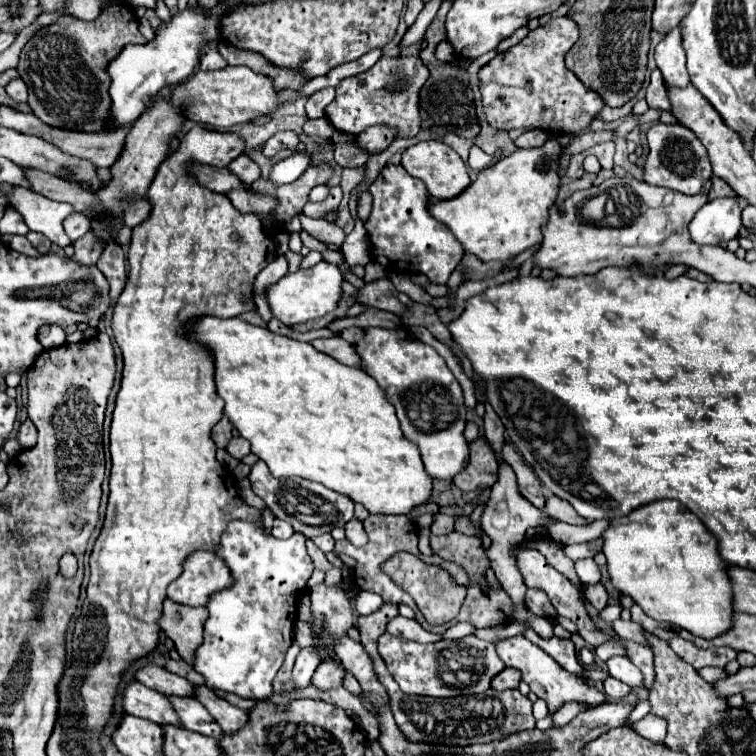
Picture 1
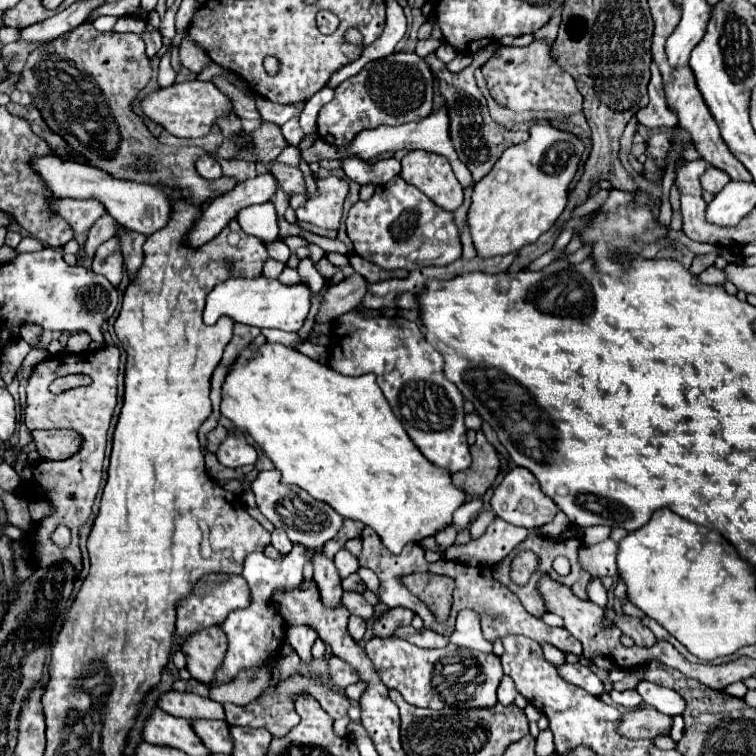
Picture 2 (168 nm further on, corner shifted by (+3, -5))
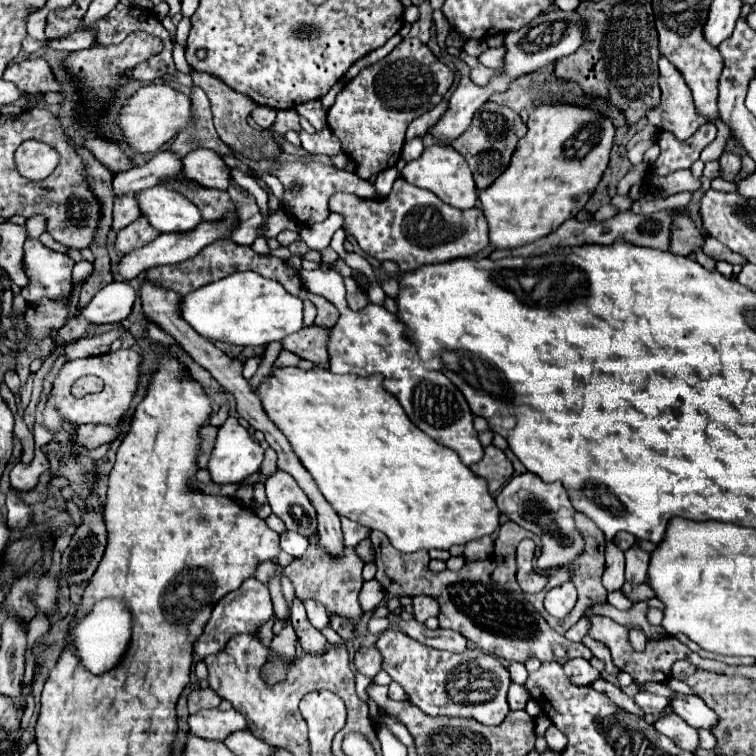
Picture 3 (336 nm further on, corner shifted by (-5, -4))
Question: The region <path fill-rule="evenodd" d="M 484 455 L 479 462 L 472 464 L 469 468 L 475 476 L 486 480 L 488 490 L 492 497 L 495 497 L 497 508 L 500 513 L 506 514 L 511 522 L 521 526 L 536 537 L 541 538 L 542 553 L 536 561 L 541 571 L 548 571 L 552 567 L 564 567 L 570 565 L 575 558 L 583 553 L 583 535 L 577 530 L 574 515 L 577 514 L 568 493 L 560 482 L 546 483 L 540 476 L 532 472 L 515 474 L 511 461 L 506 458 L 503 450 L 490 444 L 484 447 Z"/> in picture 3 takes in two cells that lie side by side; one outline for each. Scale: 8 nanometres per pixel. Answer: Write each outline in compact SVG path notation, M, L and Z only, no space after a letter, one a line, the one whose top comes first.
M490 444L484 447L484 455L479 462L472 464L469 468L475 476L480 476L486 480L488 490L492 497L500 493L502 487L509 482L515 470L511 461L506 458L503 450Z
M527 471L515 474L502 487L500 493L497 493L495 502L500 513L506 514L511 522L541 538L542 553L536 561L539 570L548 571L552 567L570 565L580 553L583 553L583 535L577 530L574 520L577 512L560 482L546 483L540 476Z

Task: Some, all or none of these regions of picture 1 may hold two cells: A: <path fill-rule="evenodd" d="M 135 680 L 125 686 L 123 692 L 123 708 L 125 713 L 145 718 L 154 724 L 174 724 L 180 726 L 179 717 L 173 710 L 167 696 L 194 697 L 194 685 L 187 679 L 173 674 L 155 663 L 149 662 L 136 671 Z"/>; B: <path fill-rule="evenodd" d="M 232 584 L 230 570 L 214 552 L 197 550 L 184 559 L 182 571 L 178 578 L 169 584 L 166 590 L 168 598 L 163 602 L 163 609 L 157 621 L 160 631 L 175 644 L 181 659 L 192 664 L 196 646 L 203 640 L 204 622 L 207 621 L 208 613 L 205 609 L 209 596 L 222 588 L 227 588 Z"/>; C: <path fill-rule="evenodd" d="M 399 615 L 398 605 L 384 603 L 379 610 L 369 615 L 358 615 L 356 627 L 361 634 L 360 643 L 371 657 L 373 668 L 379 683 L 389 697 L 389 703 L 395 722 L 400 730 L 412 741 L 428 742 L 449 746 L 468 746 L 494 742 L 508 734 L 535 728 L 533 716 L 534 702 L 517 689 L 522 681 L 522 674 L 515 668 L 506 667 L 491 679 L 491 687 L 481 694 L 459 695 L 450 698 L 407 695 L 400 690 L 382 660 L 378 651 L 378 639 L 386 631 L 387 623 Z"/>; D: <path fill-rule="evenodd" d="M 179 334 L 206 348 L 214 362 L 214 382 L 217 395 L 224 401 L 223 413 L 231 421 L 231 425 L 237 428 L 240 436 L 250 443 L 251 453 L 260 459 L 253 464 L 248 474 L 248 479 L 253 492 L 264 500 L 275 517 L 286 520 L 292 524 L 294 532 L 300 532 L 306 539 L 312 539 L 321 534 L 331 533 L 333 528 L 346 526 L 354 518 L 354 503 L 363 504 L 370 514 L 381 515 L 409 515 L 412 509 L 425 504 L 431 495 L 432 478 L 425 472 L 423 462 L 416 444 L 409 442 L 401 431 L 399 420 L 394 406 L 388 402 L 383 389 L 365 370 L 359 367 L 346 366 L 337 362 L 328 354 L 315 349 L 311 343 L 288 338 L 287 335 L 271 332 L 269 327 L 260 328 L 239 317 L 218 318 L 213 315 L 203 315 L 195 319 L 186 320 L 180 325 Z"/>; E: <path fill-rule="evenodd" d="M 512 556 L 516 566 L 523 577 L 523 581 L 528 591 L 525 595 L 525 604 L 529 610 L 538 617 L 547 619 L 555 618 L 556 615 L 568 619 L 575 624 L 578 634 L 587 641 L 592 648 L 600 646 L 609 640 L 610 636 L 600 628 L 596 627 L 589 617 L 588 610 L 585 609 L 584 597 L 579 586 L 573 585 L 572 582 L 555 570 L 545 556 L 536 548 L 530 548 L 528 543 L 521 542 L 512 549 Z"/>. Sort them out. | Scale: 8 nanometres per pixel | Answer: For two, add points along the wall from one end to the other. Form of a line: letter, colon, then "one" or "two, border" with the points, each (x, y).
A: two, border (135, 679), (152, 689), (156, 689), (165, 697)
B: two, border (168, 598), (185, 605), (204, 606)
C: two, border (491, 687), (499, 690), (516, 689)
D: two, border (259, 459), (264, 462), (268, 470), (276, 477), (305, 477), (345, 493), (354, 502)
E: two, border (528, 589), (540, 589), (548, 597), (557, 614)

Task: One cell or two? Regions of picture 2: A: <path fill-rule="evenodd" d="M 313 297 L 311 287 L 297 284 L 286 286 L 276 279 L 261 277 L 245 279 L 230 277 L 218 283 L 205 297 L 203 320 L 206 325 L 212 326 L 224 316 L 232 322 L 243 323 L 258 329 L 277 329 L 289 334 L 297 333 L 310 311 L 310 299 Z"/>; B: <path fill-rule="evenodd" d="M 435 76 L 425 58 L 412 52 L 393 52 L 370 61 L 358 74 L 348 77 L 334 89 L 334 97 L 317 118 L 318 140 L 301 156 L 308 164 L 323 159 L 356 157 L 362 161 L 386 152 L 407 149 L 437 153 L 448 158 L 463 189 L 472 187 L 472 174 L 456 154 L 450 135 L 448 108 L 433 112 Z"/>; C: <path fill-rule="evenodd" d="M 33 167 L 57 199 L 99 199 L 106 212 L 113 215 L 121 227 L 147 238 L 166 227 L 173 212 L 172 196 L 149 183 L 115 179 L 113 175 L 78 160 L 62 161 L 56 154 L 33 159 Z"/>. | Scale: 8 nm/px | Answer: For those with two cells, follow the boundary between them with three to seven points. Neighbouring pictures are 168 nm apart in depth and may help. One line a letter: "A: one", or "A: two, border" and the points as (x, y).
A: one
B: two, border (433, 112), (417, 121), (382, 124), (362, 130), (346, 147), (338, 147), (319, 138)
C: one

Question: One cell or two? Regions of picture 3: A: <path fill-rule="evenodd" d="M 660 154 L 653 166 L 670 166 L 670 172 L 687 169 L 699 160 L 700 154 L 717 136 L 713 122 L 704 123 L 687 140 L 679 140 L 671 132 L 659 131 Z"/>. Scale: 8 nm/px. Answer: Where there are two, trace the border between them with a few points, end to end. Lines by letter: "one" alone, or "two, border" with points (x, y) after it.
A: one

